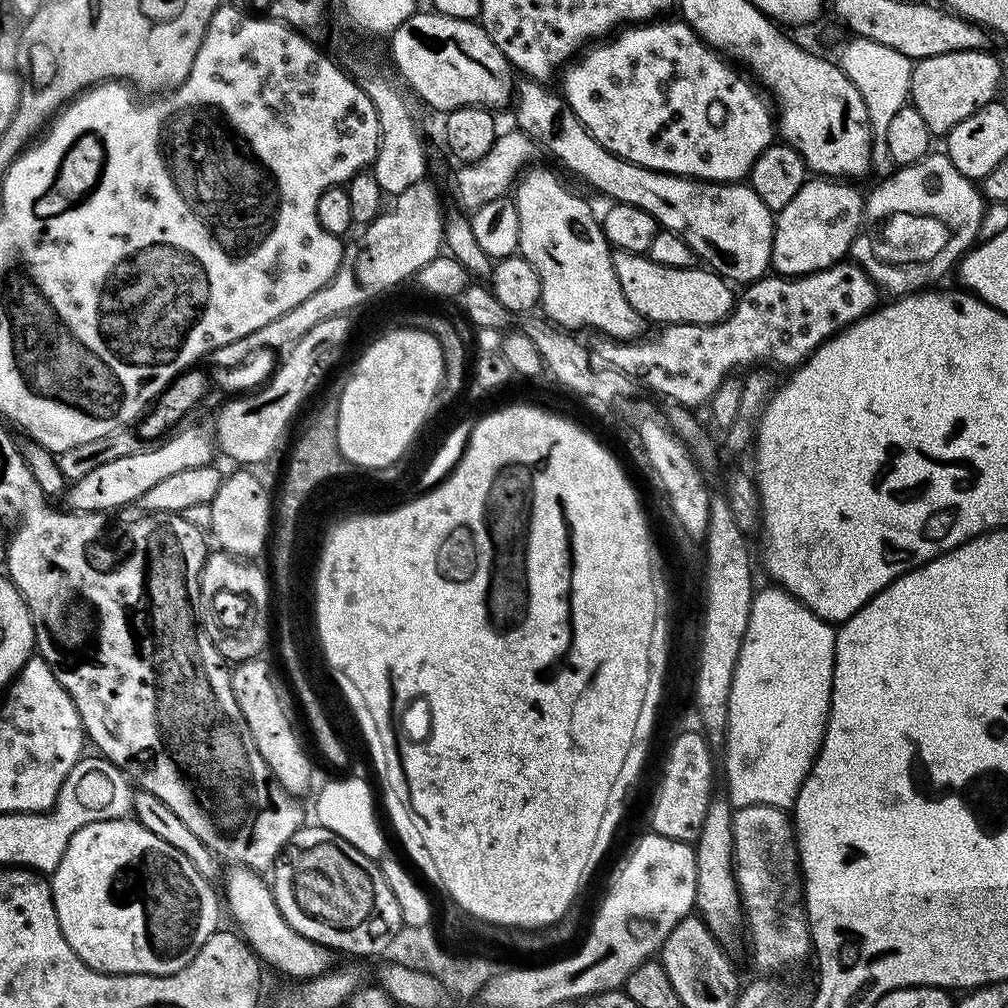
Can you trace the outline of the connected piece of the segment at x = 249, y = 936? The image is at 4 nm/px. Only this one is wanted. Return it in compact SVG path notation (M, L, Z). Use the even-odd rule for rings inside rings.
M239 866L229 867L222 876L222 885L224 884L222 896L226 901L227 913L229 910L236 919L240 926L239 933L248 941L248 947L265 965L270 964L278 971L293 976L291 979L296 982L310 980L313 976L321 976L322 973L329 971L331 964L328 963L331 962L333 953L322 945L315 944L313 940L307 940L289 926L286 918L282 918L278 910L271 883L260 876L263 875L255 868Z

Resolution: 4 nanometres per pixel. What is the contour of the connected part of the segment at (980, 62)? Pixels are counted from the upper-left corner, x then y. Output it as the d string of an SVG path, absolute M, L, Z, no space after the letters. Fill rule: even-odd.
M978 48L958 50L950 54L934 54L934 58L922 58L913 63L910 104L922 114L933 137L947 137L958 122L970 118L970 114L977 112L983 104L997 99L996 91L1004 72L1000 69L999 58L990 53Z

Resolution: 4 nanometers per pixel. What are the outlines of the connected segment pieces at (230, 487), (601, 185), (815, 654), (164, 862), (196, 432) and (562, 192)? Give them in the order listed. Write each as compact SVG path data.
M236 468L229 477L228 475L221 481L219 490L213 498L210 507L207 509L208 520L212 523L211 539L217 540L219 547L228 555L237 558L256 558L256 555L264 548L268 536L270 540L270 520L268 524L268 515L273 515L274 508L268 505L268 492L261 480L248 468Z
M521 79L514 88L514 105L516 104L515 127L525 132L533 144L539 149L549 152L554 159L560 160L564 168L569 168L580 180L585 180L596 192L609 196L609 201L618 204L638 206L638 210L646 210L655 218L657 225L665 232L678 234L686 246L711 271L720 273L725 280L737 282L751 282L759 280L769 271L772 262L772 239L774 238L774 213L754 194L754 190L747 183L714 184L710 180L694 180L691 176L675 176L669 172L655 172L646 166L638 166L634 162L615 156L606 146L602 146L582 126L582 122L570 110L559 95L547 92L545 85L539 80Z
M771 586L755 593L750 606L750 622L746 626L746 638L742 642L742 650L738 654L738 662L732 679L730 690L730 702L728 703L728 730L726 733L726 747L724 752L724 776L728 779L728 793L726 799L733 809L745 808L761 804L762 806L774 806L785 810L791 809L798 798L798 790L802 790L804 780L810 774L810 770L816 761L816 755L826 734L828 715L832 705L832 679L834 678L834 662L836 661L836 633L837 629L829 621L824 620L818 614L814 614L798 598L794 598L784 588Z
M134 818L96 821L82 826L70 838L66 852L62 855L55 872L51 873L50 883L54 910L58 914L58 926L66 938L66 942L70 942L70 950L74 950L74 954L78 954L78 958L82 958L82 962L86 962L86 966L99 972L111 972L122 976L169 976L174 974L185 968L198 954L198 950L202 950L206 941L218 931L219 924L216 923L220 920L220 910L222 914L222 904L218 899L217 889L215 892L212 889L215 887L206 878L202 878L202 874L198 874L198 870L194 870L194 862L190 862L190 858L186 858L186 854L182 854L182 850L174 850L174 846L170 846L170 842L162 842L162 838L158 838L158 834L150 834L150 830L146 830L146 826L142 826Z
M188 428L177 436L169 435L155 446L144 446L139 450L114 458L104 465L93 469L82 479L75 481L67 489L66 500L77 512L102 512L111 514L115 508L124 508L127 504L143 501L146 490L158 486L165 478L171 478L181 470L194 470L194 466L206 466L213 463L214 436L204 428Z
M548 168L525 171L514 185L514 199L518 210L519 255L534 266L540 279L540 303L543 315L564 330L576 330L583 324L597 328L597 333L613 340L639 340L645 335L646 321L626 302L618 274L614 274L613 249L604 237L601 221L592 213L592 208L580 196L575 196Z

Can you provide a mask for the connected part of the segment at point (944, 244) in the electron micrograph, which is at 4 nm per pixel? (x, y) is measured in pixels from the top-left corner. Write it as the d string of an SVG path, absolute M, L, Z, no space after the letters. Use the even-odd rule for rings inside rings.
M933 151L916 164L897 167L896 172L881 179L880 184L866 196L866 227L856 235L852 244L851 259L866 270L877 286L893 297L899 298L927 289L948 271L957 267L958 261L977 243L980 223L984 220L986 201L973 181L967 180L950 162L943 151Z

